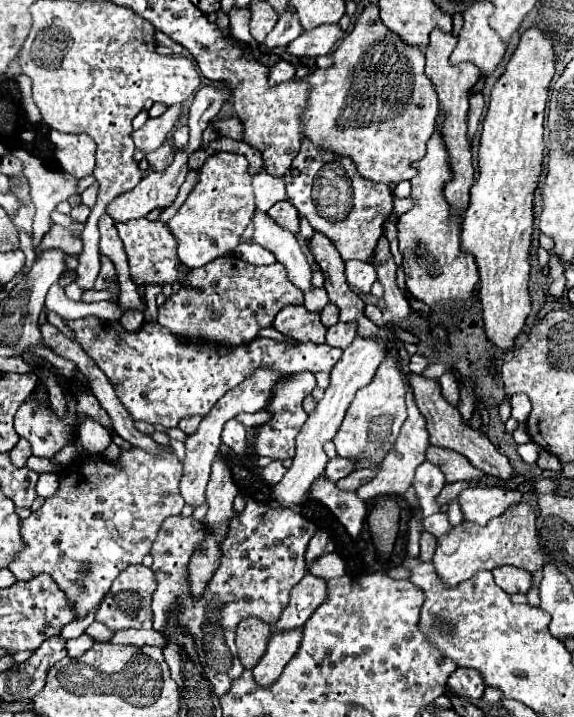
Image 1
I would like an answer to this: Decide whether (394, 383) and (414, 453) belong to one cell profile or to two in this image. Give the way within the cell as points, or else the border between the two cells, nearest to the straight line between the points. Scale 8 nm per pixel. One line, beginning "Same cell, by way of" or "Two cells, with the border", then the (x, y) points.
Two cells, with the border (379, 466), (384, 457), (394, 448), (394, 443), (406, 420), (407, 405), (405, 404), (405, 394), (408, 385)

